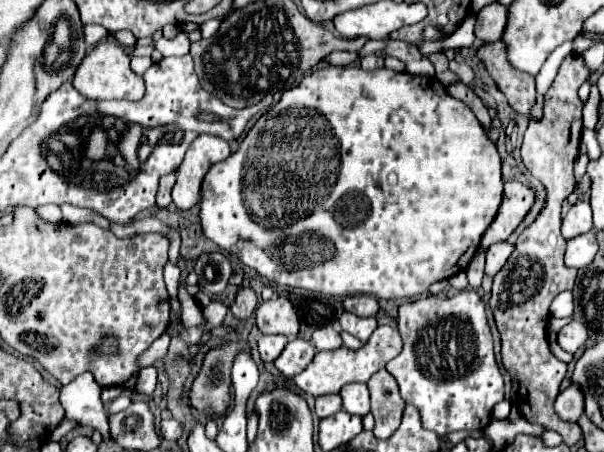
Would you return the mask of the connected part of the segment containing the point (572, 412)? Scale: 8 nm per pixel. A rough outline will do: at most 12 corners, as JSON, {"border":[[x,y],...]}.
{"border":[[571,384],[555,400],[561,420],[577,422],[585,410],[581,386]]}

